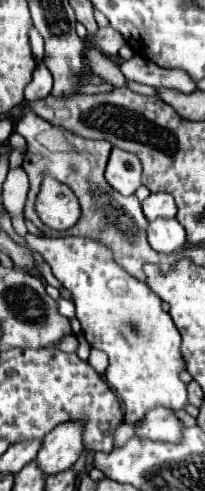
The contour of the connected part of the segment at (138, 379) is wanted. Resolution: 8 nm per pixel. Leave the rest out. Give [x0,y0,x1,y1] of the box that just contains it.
[27,235,187,423]

